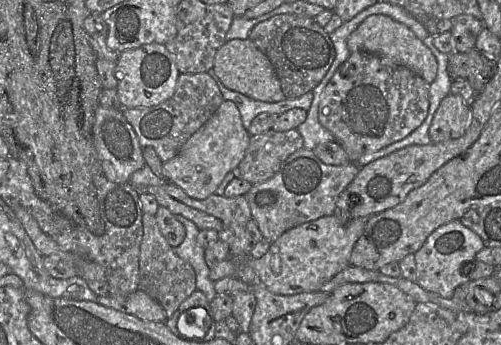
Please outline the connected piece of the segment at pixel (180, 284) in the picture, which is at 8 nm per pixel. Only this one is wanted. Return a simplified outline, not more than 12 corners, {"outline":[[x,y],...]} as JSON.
{"outline":[[143,213],[139,287],[167,318],[196,290],[193,267]]}

